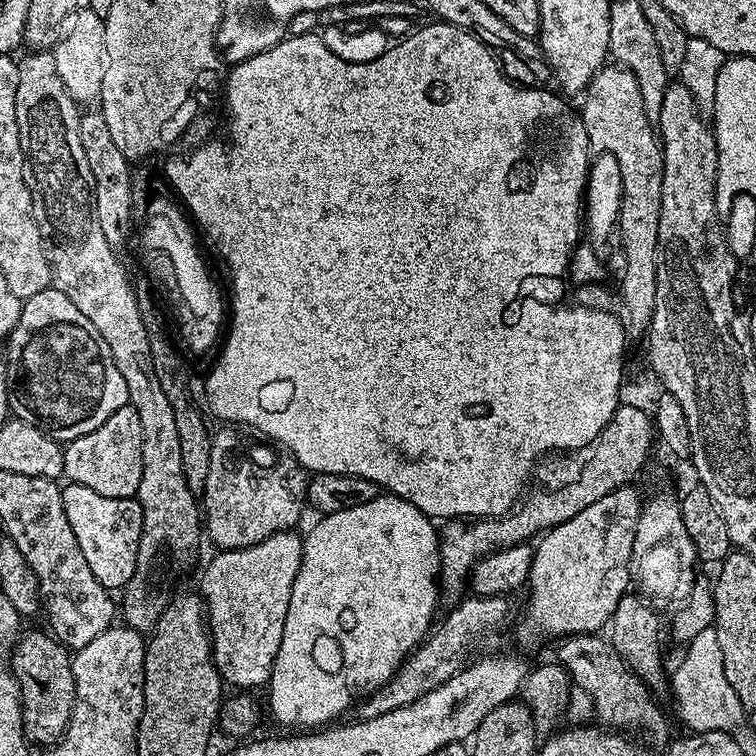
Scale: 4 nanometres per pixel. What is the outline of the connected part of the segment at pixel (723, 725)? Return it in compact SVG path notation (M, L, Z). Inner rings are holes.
M715 627L702 630L694 639L689 640L683 649L684 657L676 668L676 673L670 676L670 696L676 699L676 708L684 719L685 729L698 732L731 732L737 731L739 724L745 723L742 702L738 702L738 694L734 694L734 686L726 679L726 666L722 662L722 645L718 643Z

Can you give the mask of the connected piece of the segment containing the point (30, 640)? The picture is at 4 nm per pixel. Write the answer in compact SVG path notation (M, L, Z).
M47 631L27 632L17 639L10 661L12 675L20 688L20 703L24 706L24 739L32 746L51 746L64 737L76 701L70 652Z

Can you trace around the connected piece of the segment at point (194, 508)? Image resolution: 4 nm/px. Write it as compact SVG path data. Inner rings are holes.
M32 50L27 54L25 60L19 61L14 110L24 151L24 181L32 199L32 218L38 222L38 234L50 266L51 287L62 290L90 318L94 330L102 334L102 342L110 346L114 366L118 366L126 382L129 405L138 410L144 427L144 473L138 493L144 507L142 542L138 546L134 578L122 592L123 623L144 634L155 629L172 599L176 571L192 564L200 536L202 540L202 508L183 477L174 410L151 366L150 341L138 312L133 281L128 280L120 265L121 257L110 250L110 242L106 242L98 227L92 175L78 134L81 109L62 86L51 51Z

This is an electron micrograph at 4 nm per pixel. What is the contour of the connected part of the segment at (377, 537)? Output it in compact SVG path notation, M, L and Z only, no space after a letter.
M381 494L374 497L370 502L362 502L361 504L355 504L349 508L343 508L337 512L329 512L319 517L320 521L309 530L308 536L303 537L304 541L304 553L302 554L302 566L298 566L298 578L294 578L294 586L290 590L290 606L286 610L286 622L282 626L282 646L278 646L278 654L274 658L274 666L272 667L272 677L268 679L266 685L266 691L268 691L268 708L272 711L272 716L280 724L285 724L285 729L288 730L316 730L321 726L331 725L333 722L339 721L340 716L348 707L351 709L364 700L365 697L375 694L380 688L386 686L392 678L394 678L396 671L399 670L404 664L404 660L407 659L412 652L415 652L418 647L425 641L429 635L430 629L433 627L432 615L436 612L436 588L438 592L438 581L440 580L440 546L442 543L441 537L436 537L437 525L426 514L422 514L422 510L418 510L418 506L414 506L410 502L406 502L402 498L393 496L391 494Z

